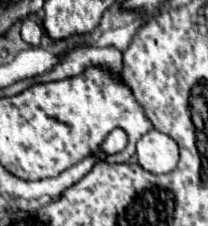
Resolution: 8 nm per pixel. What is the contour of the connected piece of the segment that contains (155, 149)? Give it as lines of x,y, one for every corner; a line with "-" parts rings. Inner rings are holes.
152,129
148,131
136,145
138,149
138,163
154,173
170,173
178,163
178,145
168,135

